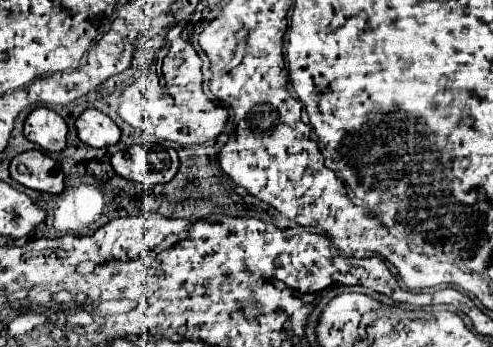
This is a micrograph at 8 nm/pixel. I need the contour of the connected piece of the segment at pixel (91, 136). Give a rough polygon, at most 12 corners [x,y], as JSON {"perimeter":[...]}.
{"perimeter":[[94,108],[76,118],[78,138],[92,148],[112,146],[120,128]]}

